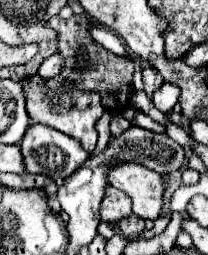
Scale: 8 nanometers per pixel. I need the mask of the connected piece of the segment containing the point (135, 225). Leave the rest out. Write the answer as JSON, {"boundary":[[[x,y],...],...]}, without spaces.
{"boundary":[[[131,214],[129,218],[125,218],[125,220],[117,222],[117,226],[121,228],[121,232],[123,232],[125,236],[135,236],[137,232],[141,232],[141,230],[145,228],[145,222],[143,222],[139,216]]]}

